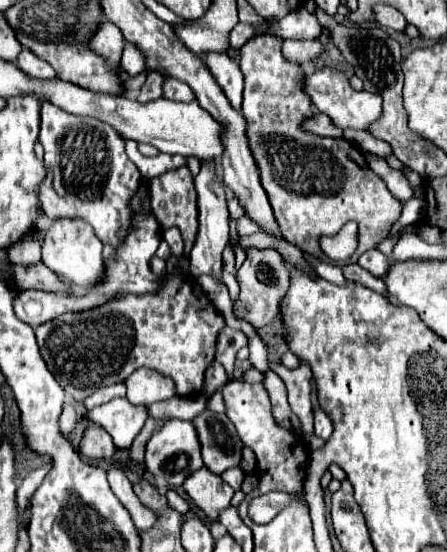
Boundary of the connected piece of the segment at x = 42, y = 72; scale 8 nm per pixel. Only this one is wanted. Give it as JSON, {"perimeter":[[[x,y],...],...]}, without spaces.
{"perimeter":[[[23,48],[23,52],[19,54],[19,60],[17,60],[17,66],[19,66],[23,72],[33,74],[33,76],[37,76],[37,78],[53,78],[53,76],[55,76],[53,68],[51,68],[45,60],[41,60],[39,56],[35,56],[29,48]]]}

